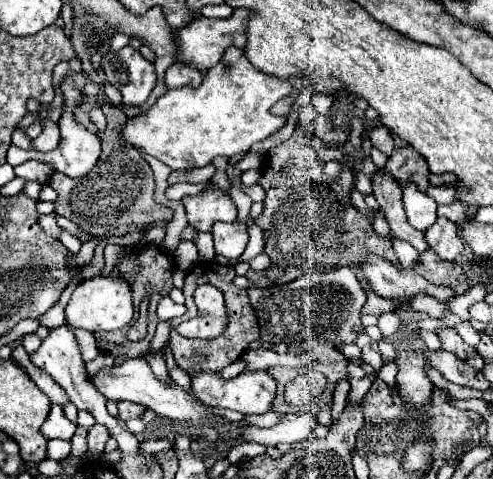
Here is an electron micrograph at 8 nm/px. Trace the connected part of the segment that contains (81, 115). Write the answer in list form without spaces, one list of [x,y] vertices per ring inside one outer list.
[[[84,103],[75,109],[75,117],[78,122],[84,125],[89,131],[98,133],[96,126],[89,118],[89,112],[92,108],[98,106],[98,103]]]

